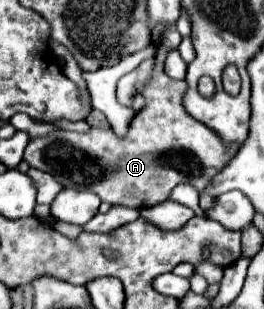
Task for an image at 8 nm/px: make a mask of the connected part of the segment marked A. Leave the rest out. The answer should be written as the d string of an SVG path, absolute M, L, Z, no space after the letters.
M170 25L162 33L156 47L154 73L140 89L146 107L134 115L124 137L118 137L110 127L90 127L86 133L58 129L50 133L50 137L36 137L28 143L24 151L28 165L60 179L58 183L62 187L92 191L110 205L134 209L154 207L166 201L178 183L190 183L198 191L204 191L208 181L228 165L238 147L228 147L212 129L184 111L182 95L186 91L186 81L174 81L164 73L164 59L180 41L182 37L176 25Z

